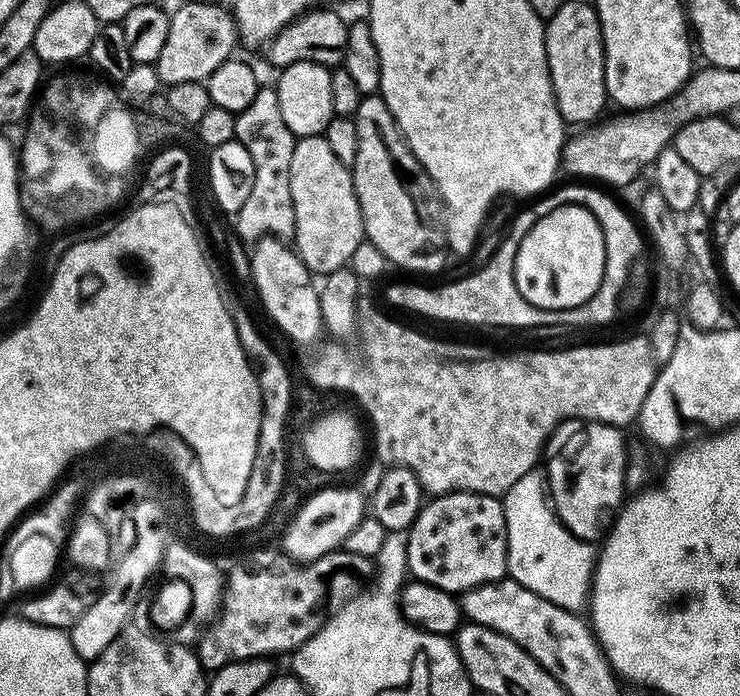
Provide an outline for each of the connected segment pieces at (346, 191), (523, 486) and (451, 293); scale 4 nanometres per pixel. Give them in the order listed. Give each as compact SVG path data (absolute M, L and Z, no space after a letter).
M323 134L297 139L294 158L290 158L290 194L296 219L294 251L302 263L320 278L345 267L366 239L364 219L349 165L338 162Z
M539 471L527 472L508 492L503 493L504 513L508 519L508 555L511 560L510 576L522 586L534 590L547 600L555 600L558 606L579 613L587 605L592 590L592 572L596 569L597 549L589 541L580 540L572 534L553 510L546 480Z
M514 221L508 237L473 276L465 280L452 280L448 288L415 288L412 284L392 284L388 288L389 302L396 308L405 308L420 316L433 316L436 320L449 320L452 324L489 324L492 328L532 330L532 320L540 320L540 311L532 312L535 306L518 294L518 286L512 277L512 261L529 227L529 221Z

